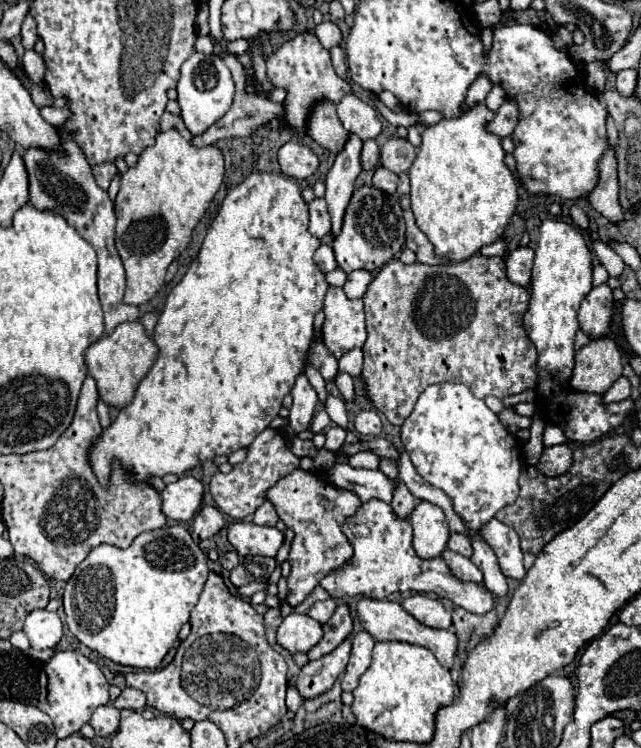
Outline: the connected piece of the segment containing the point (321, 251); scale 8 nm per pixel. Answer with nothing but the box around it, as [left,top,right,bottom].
[315,242,337,272]

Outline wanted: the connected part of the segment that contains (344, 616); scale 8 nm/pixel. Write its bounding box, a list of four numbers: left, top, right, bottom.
[307,604,353,660]

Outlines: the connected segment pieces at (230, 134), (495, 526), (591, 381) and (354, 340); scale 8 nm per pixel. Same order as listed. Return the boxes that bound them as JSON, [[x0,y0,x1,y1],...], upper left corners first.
[[191,56,283,146],[479,518,525,580],[571,336,621,394],[323,288,367,360]]

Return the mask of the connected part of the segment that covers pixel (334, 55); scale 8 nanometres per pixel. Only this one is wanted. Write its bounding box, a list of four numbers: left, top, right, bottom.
[331,46,347,80]

